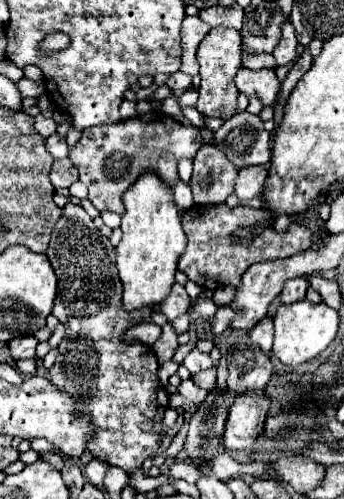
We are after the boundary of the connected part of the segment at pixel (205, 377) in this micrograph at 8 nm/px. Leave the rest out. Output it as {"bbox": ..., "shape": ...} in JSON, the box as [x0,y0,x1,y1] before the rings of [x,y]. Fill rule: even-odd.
{"bbox":[192,368,216,392],"shape":[[[208,368],[204,372],[198,372],[192,380],[194,380],[196,386],[200,386],[200,388],[204,388],[204,390],[210,392],[216,386],[216,368]]]}

